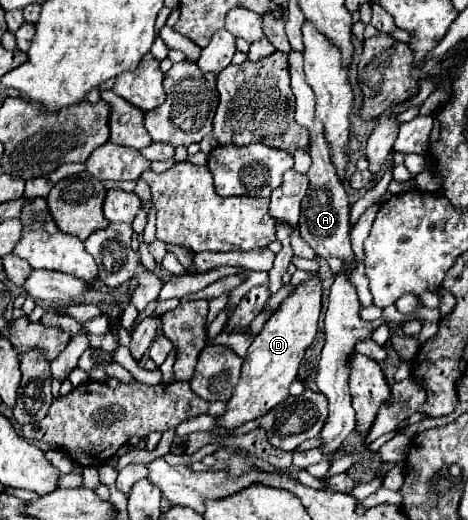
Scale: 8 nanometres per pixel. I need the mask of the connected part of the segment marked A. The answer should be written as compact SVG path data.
M290 52L288 64L290 64L292 92L296 96L296 114L294 114L294 118L300 126L304 126L310 132L308 154L312 158L312 166L308 170L310 190L304 196L302 214L300 214L300 222L298 222L300 238L308 246L312 246L316 256L336 256L342 262L358 264L356 256L352 252L352 246L350 246L350 204L348 204L348 196L346 196L346 190L344 190L342 182L336 178L336 170L332 170L332 162L328 158L328 144L324 142L324 128L320 126L320 120L316 120L316 116L314 116L316 98L314 98L312 88L306 84L306 76L304 76L304 70L302 70L302 54L300 52Z

